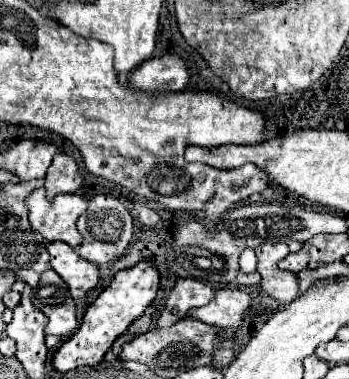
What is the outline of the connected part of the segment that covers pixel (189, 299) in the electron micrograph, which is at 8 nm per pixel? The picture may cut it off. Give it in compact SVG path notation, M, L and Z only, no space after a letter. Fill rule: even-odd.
M190 279L190 281L176 281L174 289L170 289L170 295L166 299L166 305L158 317L160 327L170 327L178 319L184 317L184 313L192 307L202 307L210 303L212 299L212 285Z

